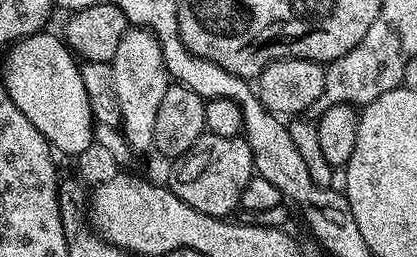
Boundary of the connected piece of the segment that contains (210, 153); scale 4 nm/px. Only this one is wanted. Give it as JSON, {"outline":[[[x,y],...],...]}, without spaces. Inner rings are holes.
{"outline":[[[204,132],[203,136],[193,143],[188,153],[174,158],[171,169],[169,188],[177,199],[189,203],[189,207],[197,207],[205,215],[222,217],[232,216],[231,212],[239,209],[241,191],[245,191],[245,183],[253,175],[251,163],[251,148],[242,136],[222,137]]]}

